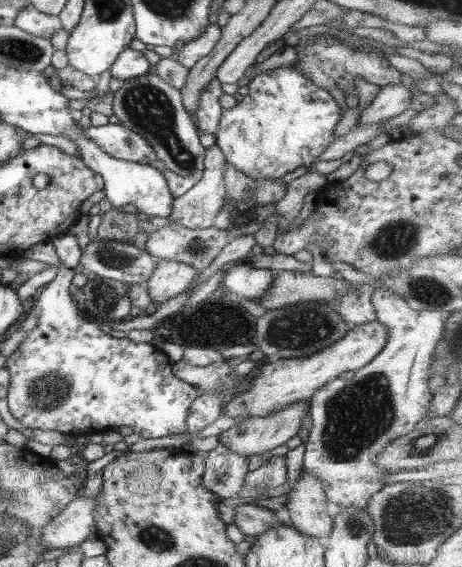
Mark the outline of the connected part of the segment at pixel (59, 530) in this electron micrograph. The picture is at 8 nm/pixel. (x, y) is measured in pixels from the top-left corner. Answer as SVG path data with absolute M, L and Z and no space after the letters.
M81 494L72 500L41 529L41 544L49 549L71 548L80 545L91 534L97 534L95 505L97 496L85 497Z

